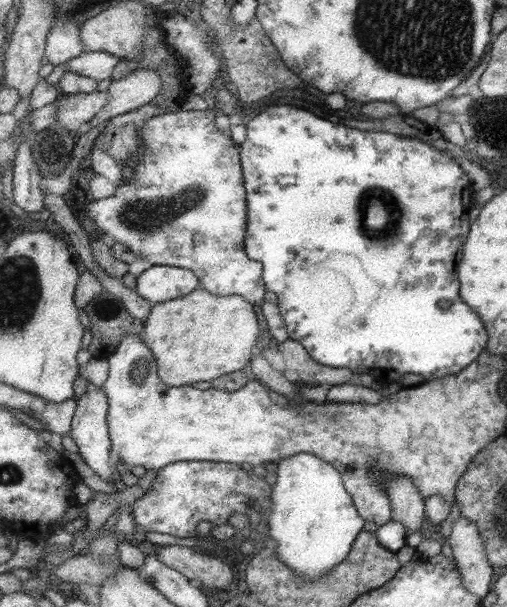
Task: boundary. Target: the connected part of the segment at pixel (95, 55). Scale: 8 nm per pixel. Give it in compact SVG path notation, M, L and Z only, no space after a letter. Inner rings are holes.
M82 52L68 61L66 71L79 73L80 76L92 77L94 80L111 79L120 58L107 52Z

